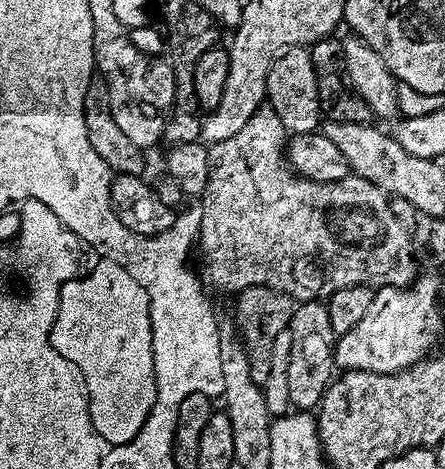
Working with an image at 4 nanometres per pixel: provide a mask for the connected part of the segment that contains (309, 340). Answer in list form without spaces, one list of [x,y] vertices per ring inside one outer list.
[[[324,301],[302,302],[289,321],[291,352],[286,366],[286,384],[292,405],[301,412],[313,412],[320,407],[329,386],[335,381],[333,348],[338,334],[331,326],[328,305]]]

